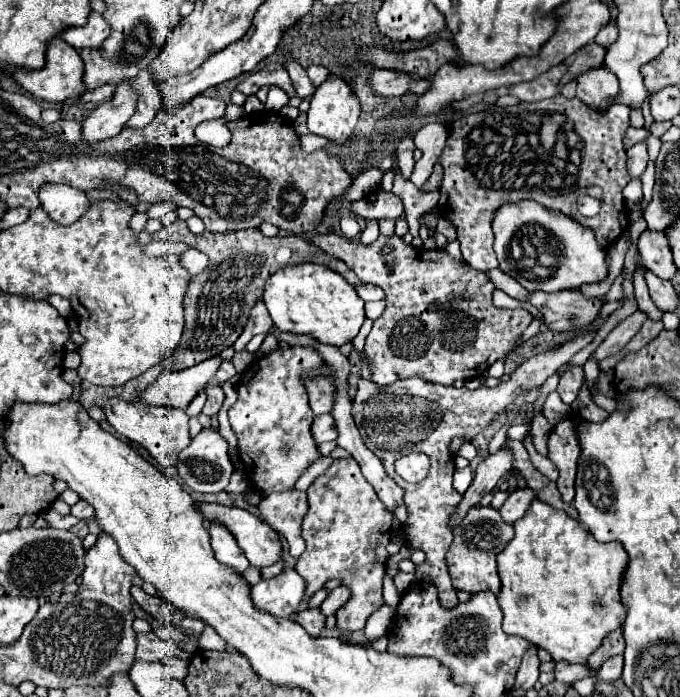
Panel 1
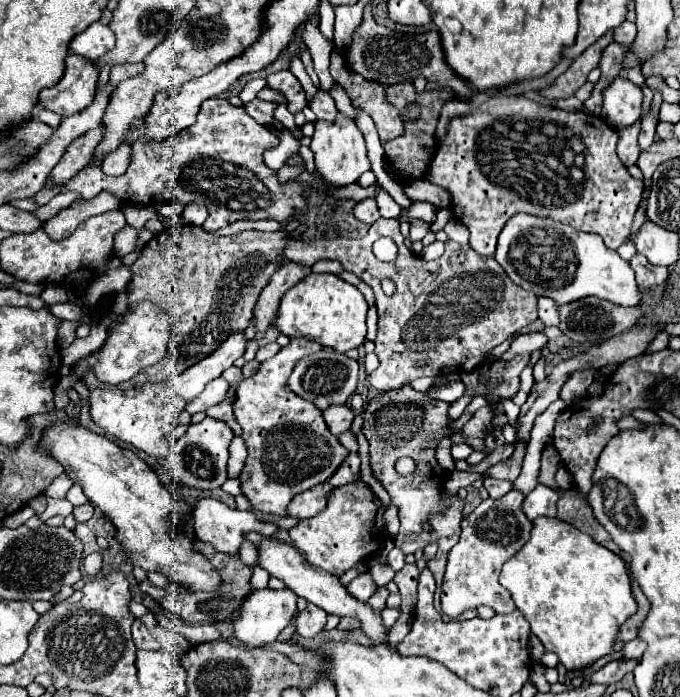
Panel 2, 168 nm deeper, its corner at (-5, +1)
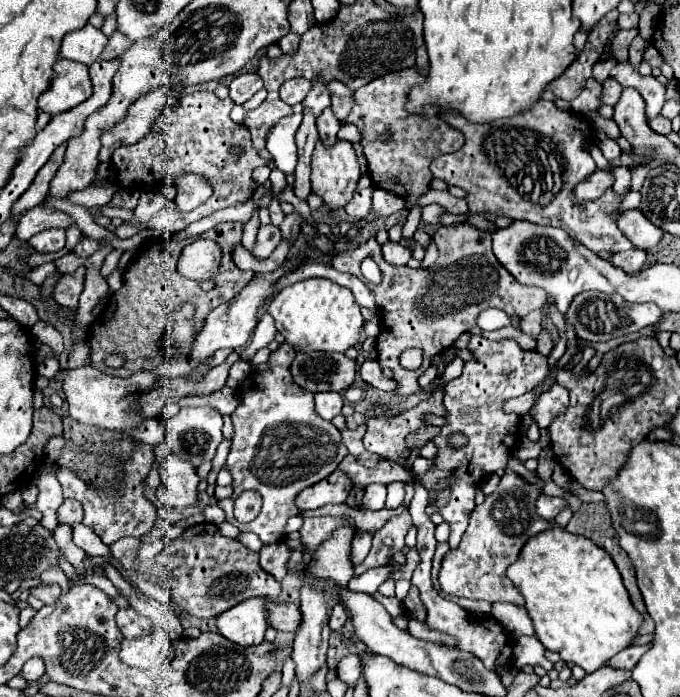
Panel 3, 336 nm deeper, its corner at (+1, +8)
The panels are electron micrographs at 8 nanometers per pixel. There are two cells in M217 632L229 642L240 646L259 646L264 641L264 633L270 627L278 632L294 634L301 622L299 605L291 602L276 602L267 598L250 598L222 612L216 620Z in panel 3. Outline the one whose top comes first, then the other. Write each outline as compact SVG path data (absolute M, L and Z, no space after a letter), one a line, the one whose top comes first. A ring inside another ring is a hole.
M250 598L217 616L217 632L240 646L259 646L269 628L266 621L267 598Z
M267 599L265 610L268 626L278 632L294 634L300 626L301 612L299 605Z

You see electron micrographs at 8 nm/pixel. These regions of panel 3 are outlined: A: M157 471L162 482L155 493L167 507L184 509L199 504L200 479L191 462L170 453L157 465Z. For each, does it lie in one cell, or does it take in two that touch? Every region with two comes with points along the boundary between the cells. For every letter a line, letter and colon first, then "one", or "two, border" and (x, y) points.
A: one

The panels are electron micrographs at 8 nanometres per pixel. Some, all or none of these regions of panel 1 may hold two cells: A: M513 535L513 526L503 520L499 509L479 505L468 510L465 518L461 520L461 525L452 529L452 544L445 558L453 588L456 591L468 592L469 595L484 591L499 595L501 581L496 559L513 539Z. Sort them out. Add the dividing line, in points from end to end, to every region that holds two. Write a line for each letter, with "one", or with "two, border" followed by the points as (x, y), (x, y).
A: one

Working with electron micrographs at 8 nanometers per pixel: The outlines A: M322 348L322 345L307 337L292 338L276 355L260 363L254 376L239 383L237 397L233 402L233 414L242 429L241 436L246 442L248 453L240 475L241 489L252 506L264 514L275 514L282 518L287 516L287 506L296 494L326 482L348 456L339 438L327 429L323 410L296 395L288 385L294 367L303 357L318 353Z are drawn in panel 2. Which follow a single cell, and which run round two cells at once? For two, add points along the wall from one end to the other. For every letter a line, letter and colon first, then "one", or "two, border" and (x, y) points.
A: one

